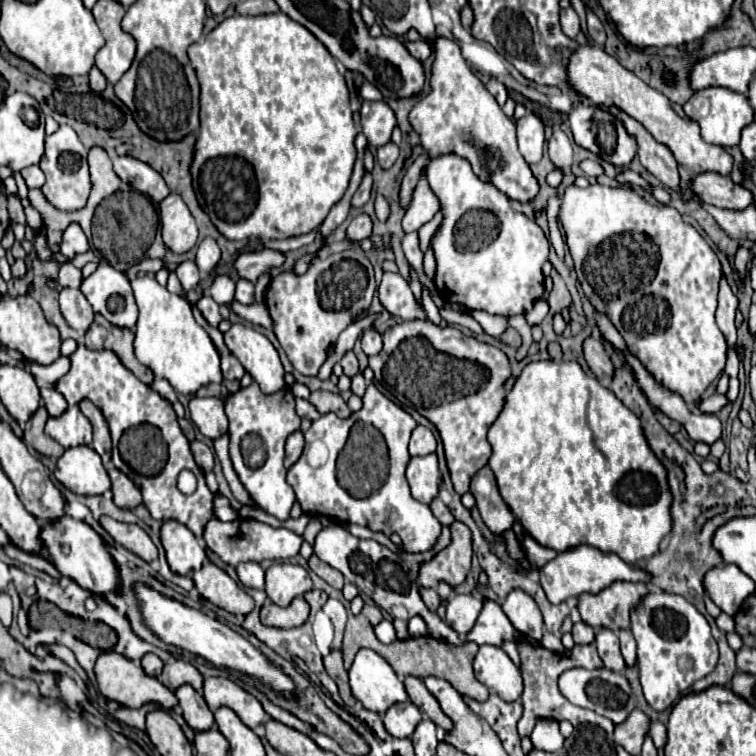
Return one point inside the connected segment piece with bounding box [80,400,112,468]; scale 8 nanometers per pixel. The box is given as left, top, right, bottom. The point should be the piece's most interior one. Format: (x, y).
(101, 443)

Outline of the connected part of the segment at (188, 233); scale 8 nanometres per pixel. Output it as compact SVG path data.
M168 194L158 208L166 248L174 254L186 254L198 240L198 228L188 206L178 194Z

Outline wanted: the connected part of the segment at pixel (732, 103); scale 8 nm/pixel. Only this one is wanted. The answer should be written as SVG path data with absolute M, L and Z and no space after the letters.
M704 88L694 92L694 96L684 104L684 112L700 126L704 142L718 146L736 146L740 130L752 122L752 106L748 106L746 94L728 88Z

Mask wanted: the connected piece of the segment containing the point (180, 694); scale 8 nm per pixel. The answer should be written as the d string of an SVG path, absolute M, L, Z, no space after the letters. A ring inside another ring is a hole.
M188 684L180 686L176 690L176 698L180 700L184 720L188 722L188 726L194 732L204 732L204 730L210 730L214 726L212 710L208 708L208 704L202 698L202 694L198 694L192 686L188 686Z

